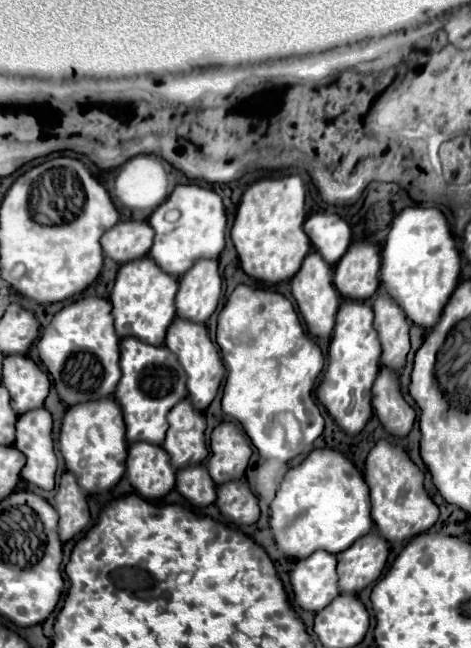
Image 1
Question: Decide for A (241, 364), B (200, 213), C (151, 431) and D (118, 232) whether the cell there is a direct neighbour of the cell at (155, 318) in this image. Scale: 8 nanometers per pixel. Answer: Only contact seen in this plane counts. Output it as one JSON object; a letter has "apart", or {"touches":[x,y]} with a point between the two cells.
{"A":"apart","B":{"touches":[161,268]},"C":{"touches":[142,340]},"D":{"touches":[134,260]}}

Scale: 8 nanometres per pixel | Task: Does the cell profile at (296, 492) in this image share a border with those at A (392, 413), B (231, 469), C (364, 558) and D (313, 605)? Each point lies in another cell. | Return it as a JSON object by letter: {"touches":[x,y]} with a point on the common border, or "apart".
{"A":"apart","B":"apart","C":{"touches":[354,541]},"D":{"touches":[314,551]}}

